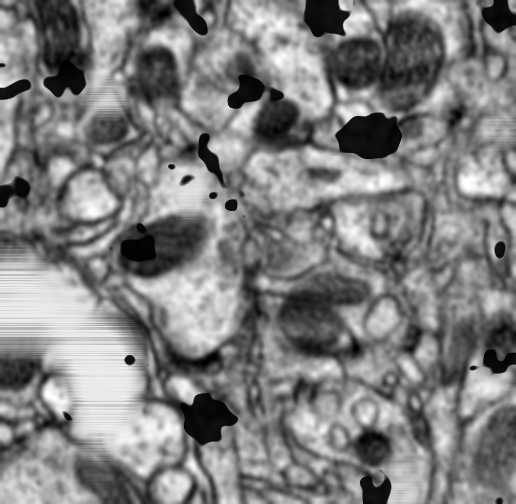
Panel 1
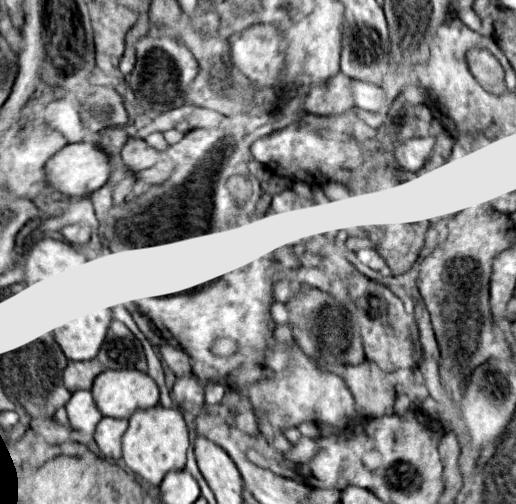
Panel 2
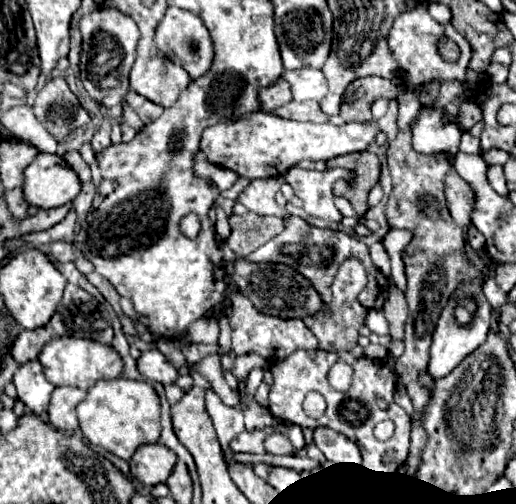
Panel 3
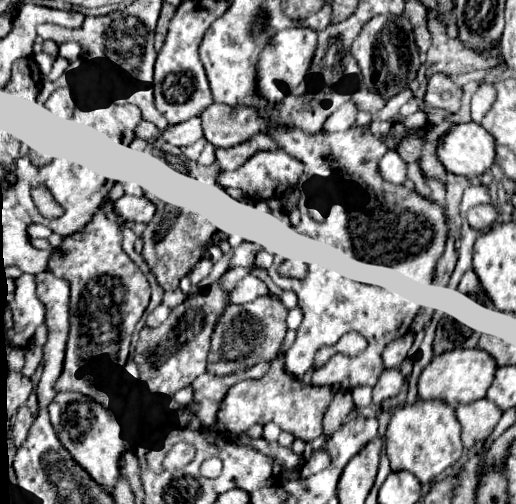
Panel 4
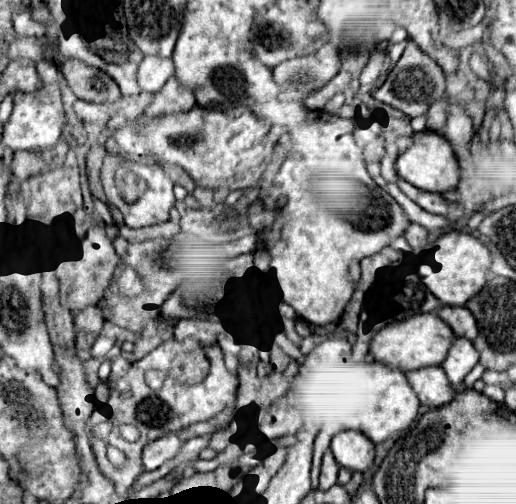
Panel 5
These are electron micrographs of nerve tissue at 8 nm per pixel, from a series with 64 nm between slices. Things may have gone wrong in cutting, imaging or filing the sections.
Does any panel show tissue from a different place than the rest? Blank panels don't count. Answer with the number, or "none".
none

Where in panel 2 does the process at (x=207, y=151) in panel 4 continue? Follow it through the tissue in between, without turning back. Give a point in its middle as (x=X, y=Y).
(x=362, y=131)

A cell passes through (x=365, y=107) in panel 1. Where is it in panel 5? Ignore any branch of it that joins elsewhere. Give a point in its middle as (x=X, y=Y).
(x=153, y=72)

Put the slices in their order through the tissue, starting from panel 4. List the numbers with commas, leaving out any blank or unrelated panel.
4, 2, 3, 1, 5

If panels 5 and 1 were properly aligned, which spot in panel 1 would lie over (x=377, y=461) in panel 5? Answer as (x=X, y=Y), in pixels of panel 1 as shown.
(x=145, y=500)

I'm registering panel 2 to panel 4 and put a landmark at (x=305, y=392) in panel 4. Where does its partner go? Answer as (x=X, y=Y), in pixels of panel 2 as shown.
(x=273, y=389)

